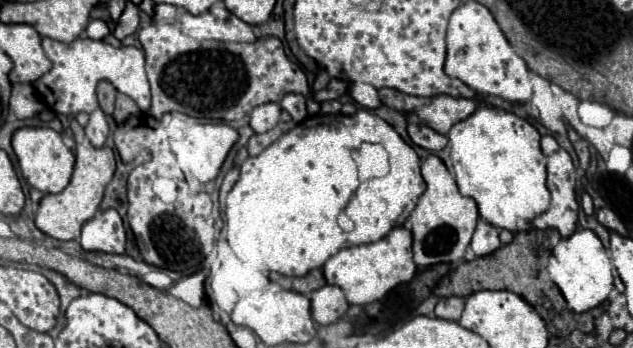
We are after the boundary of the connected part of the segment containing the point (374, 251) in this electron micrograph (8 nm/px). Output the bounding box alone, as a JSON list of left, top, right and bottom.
[323,226,417,304]

